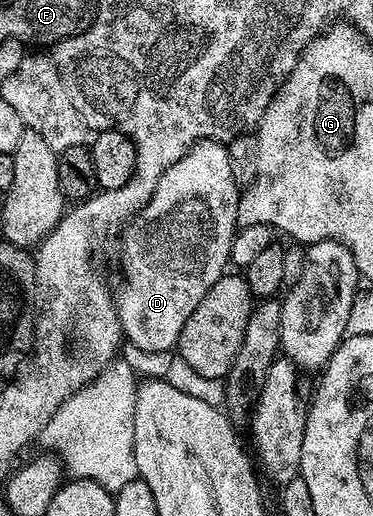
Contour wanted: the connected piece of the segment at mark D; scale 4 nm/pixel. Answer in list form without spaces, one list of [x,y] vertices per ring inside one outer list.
[[[201,139],[196,143],[184,156],[174,165],[170,165],[170,169],[162,175],[162,181],[158,183],[158,189],[154,191],[150,197],[150,201],[144,206],[143,211],[135,216],[134,224],[136,228],[128,235],[128,244],[124,247],[124,288],[118,291],[115,296],[116,305],[120,312],[120,326],[123,334],[137,347],[140,351],[168,351],[177,346],[180,342],[180,334],[184,326],[208,293],[212,286],[222,278],[229,270],[230,260],[232,258],[232,242],[238,230],[236,218],[238,217],[238,205],[242,194],[242,187],[236,184],[236,171],[234,168],[234,160],[223,142],[215,139]]]

